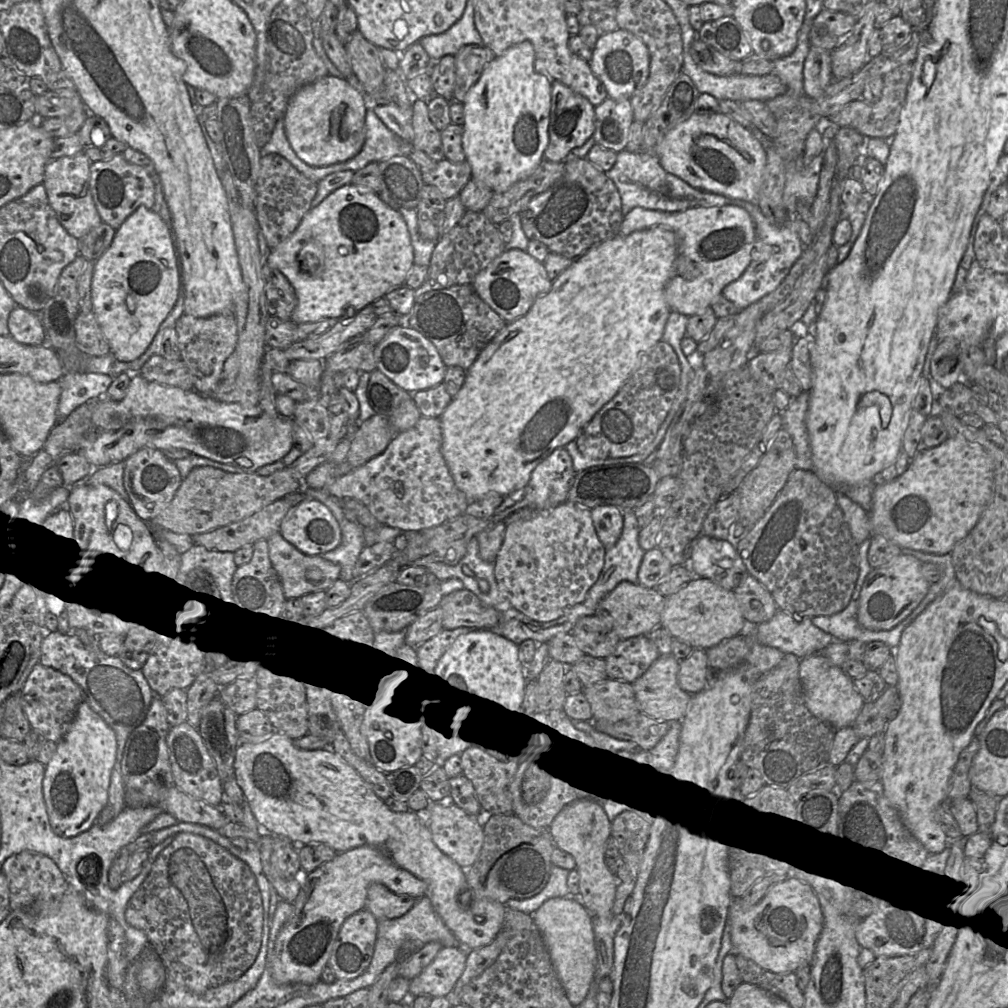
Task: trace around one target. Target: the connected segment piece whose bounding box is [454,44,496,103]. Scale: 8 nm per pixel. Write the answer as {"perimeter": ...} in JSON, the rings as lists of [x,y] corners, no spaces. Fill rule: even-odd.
{"perimeter":[[[485,45],[462,47],[455,58],[454,100],[464,103],[467,93],[480,78],[484,67],[496,56]]]}

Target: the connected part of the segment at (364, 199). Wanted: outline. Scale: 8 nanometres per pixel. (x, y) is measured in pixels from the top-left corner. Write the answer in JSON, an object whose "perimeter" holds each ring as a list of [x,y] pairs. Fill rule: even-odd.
{"perimeter":[[[347,184],[328,195],[318,206],[308,210],[296,230],[269,252],[265,263],[278,269],[293,287],[297,305],[292,312],[291,321],[300,325],[324,319],[350,319],[391,290],[405,285],[406,277],[414,265],[414,251],[402,215],[370,189]],[[310,248],[323,251],[324,270],[320,275],[302,269],[304,253],[306,257],[317,258],[313,252],[308,251]]]}

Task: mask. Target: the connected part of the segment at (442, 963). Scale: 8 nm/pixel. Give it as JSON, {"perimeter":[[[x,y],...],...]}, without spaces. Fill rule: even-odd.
{"perimeter":[[[459,946],[443,947],[433,961],[410,980],[409,998],[420,995],[444,997],[451,994],[464,972],[467,951]]]}

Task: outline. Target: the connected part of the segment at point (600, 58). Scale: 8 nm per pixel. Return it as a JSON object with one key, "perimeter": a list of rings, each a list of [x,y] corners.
{"perimeter":[[[617,29],[599,36],[589,61],[592,73],[603,83],[608,97],[630,99],[646,83],[650,69],[650,54],[643,41],[633,33]]]}

